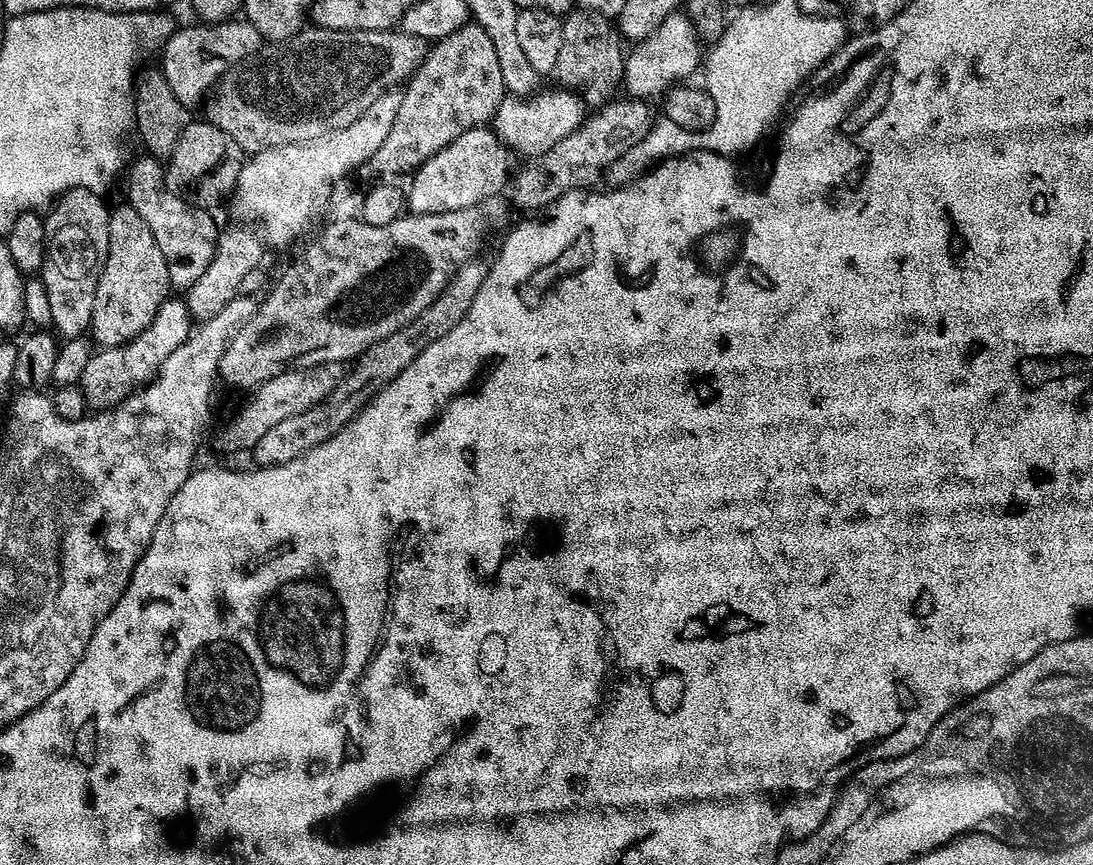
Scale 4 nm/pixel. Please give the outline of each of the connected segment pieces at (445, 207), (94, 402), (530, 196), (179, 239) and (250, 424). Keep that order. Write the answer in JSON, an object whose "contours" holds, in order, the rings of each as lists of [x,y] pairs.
{"contours":[[[[486,126],[464,131],[449,146],[443,147],[436,155],[432,155],[426,163],[419,166],[411,177],[410,186],[406,188],[406,206],[413,215],[429,216],[430,213],[448,213],[454,210],[468,209],[486,197],[499,195],[510,178],[511,151],[496,135],[493,129]]],[[[165,298],[158,314],[154,314],[154,322],[142,330],[130,342],[117,348],[103,348],[93,351],[90,362],[86,362],[86,370],[82,370],[82,378],[78,387],[84,391],[84,397],[93,413],[115,408],[126,397],[144,387],[160,373],[162,362],[186,342],[194,328],[194,321],[188,315],[188,305],[183,299]]],[[[623,98],[624,100],[616,100],[613,104],[608,104],[605,108],[600,109],[592,116],[589,115],[579,128],[575,128],[570,134],[566,134],[566,138],[562,138],[562,142],[558,142],[555,146],[550,146],[550,150],[546,150],[546,154],[535,156],[527,161],[528,164],[520,173],[513,175],[510,180],[510,191],[512,196],[510,200],[513,205],[516,204],[524,211],[524,214],[536,214],[536,211],[547,209],[554,194],[561,192],[571,192],[573,190],[588,190],[593,187],[592,184],[601,179],[603,173],[616,160],[628,154],[631,150],[636,149],[648,136],[654,123],[654,115],[647,108],[645,101],[640,98]]],[[[140,154],[133,164],[131,161],[126,172],[126,204],[127,207],[138,210],[142,218],[146,218],[146,226],[150,226],[154,242],[158,242],[158,250],[162,250],[162,258],[166,258],[169,285],[173,289],[187,290],[194,286],[194,282],[198,282],[198,278],[202,278],[206,266],[210,264],[212,251],[216,248],[218,228],[212,225],[212,220],[208,217],[211,216],[209,209],[190,206],[168,189],[165,171],[165,165],[154,156]]],[[[320,363],[313,368],[293,368],[291,372],[283,372],[258,385],[249,395],[252,397],[221,426],[216,436],[217,446],[224,452],[240,452],[243,448],[244,451],[250,450],[258,438],[263,438],[273,426],[278,426],[278,422],[294,418],[294,414],[302,414],[318,402],[327,400],[345,371],[344,364]]]]}

